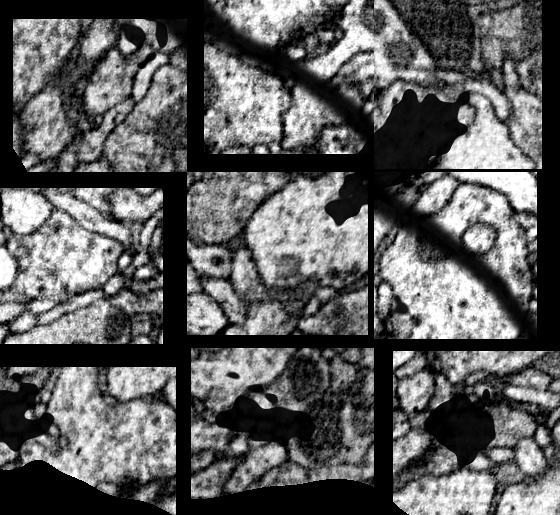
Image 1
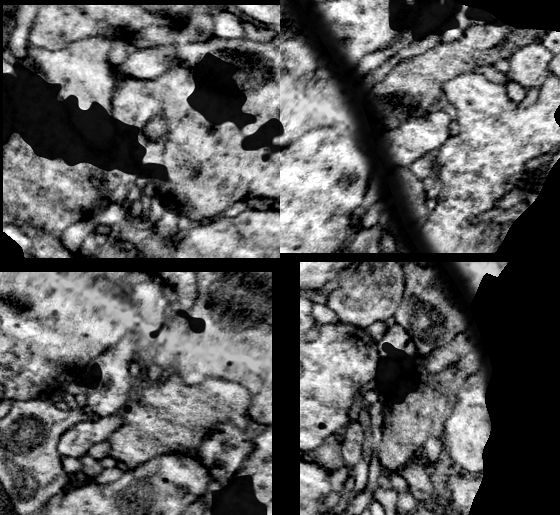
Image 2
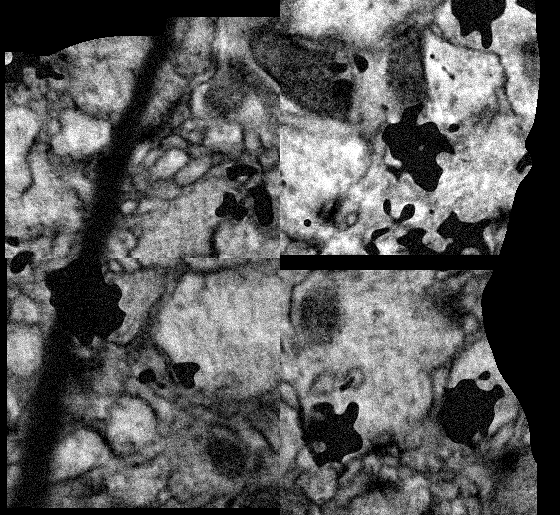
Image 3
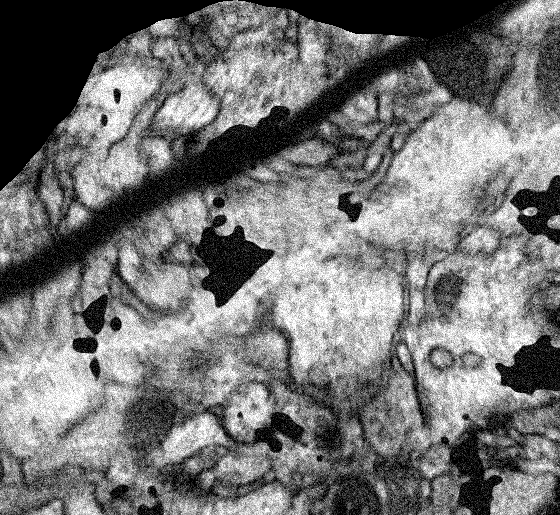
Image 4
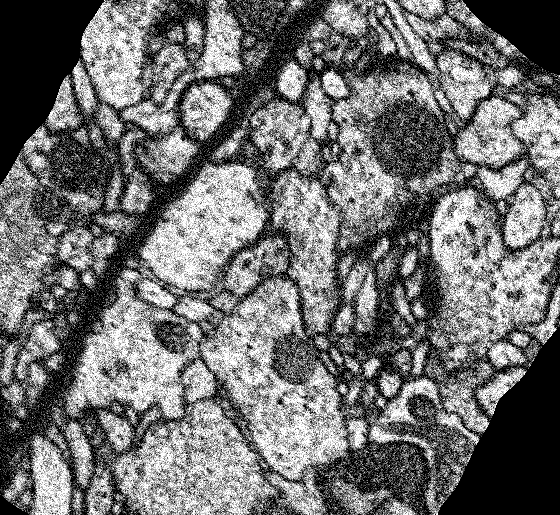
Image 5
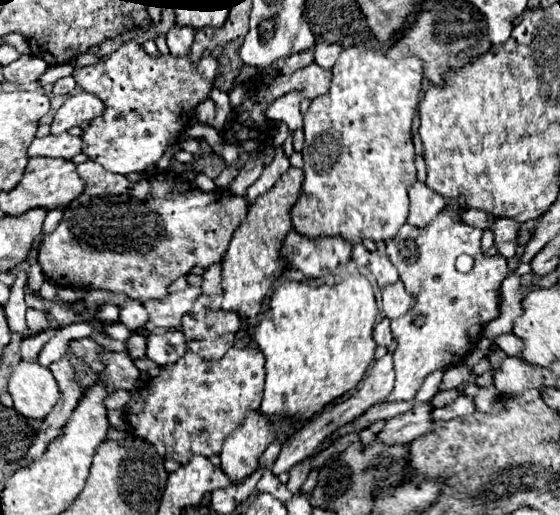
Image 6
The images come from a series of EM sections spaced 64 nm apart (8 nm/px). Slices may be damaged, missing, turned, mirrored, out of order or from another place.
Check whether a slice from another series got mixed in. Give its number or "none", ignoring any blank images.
none

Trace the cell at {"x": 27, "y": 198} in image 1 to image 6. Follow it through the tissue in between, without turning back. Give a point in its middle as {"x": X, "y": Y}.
{"x": 33, "y": 389}

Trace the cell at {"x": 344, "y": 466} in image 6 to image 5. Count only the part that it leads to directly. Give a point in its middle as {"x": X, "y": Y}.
{"x": 72, "y": 179}

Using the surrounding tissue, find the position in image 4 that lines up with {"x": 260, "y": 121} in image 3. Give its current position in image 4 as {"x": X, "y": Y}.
{"x": 394, "y": 93}

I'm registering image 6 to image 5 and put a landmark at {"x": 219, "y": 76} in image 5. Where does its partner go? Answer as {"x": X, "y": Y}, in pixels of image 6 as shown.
{"x": 210, "y": 459}

